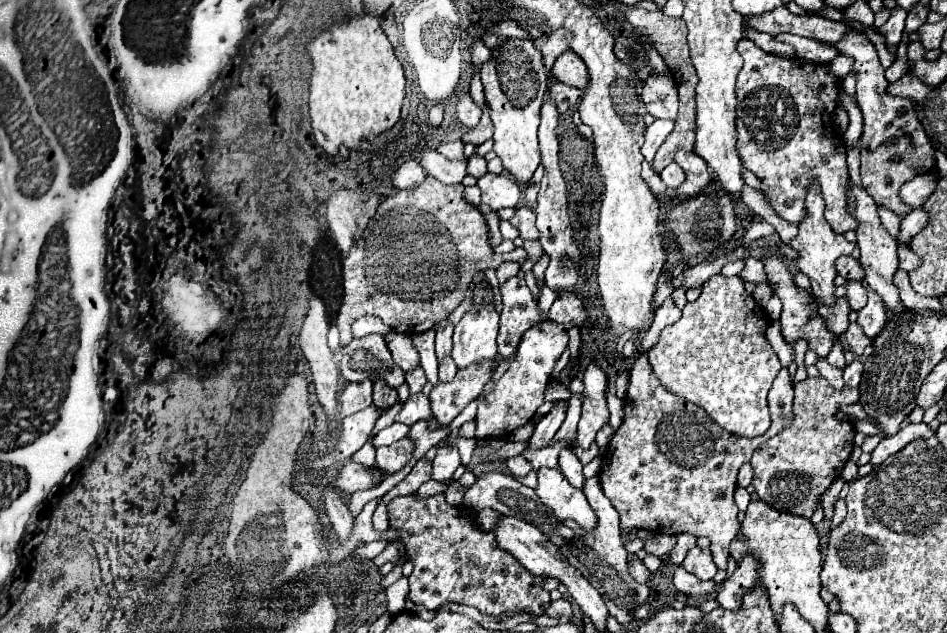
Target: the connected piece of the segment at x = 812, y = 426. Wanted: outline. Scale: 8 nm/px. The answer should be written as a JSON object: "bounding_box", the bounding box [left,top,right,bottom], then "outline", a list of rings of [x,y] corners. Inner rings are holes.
{"bounding_box":[750,376,858,518],"outline":[[[822,376],[794,384],[792,424],[786,426],[778,438],[766,440],[750,460],[754,470],[752,486],[760,500],[802,518],[810,518],[814,514],[818,498],[828,490],[836,476],[840,476],[854,448],[854,424],[840,420],[836,414],[840,412],[840,406],[858,402],[858,398],[858,388],[844,386],[842,390],[836,390]],[[798,476],[808,480],[808,490],[802,492],[802,500],[798,500]]]}

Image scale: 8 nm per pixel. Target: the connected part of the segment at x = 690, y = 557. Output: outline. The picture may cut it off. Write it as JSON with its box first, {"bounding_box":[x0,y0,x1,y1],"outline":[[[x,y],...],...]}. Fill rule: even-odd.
{"bounding_box":[682,546,716,580],"outline":[[[694,546],[688,554],[686,554],[686,558],[684,558],[684,564],[682,564],[690,574],[696,574],[698,578],[702,578],[702,580],[712,580],[714,578],[714,574],[716,574],[716,564],[712,562],[712,552],[706,548],[706,550],[702,550],[702,548],[698,548],[698,546]]]}

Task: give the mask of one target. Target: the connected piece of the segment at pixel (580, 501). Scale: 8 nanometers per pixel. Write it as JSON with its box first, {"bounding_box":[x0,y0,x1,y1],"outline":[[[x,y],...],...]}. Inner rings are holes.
{"bounding_box":[534,468,596,530],"outline":[[[540,468],[536,474],[538,486],[534,492],[542,504],[552,508],[558,520],[570,518],[586,530],[592,530],[596,526],[594,512],[590,510],[590,504],[586,502],[582,490],[574,488],[558,468]]]}

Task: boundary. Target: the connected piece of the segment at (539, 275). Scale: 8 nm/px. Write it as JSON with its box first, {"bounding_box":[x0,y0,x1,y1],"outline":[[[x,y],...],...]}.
{"bounding_box":[532,254,548,288],"outline":[[[542,254],[540,256],[540,260],[534,264],[534,268],[532,268],[532,272],[534,272],[534,276],[536,276],[536,280],[538,280],[538,286],[542,288],[544,286],[544,270],[548,268],[548,256],[546,254]]]}

